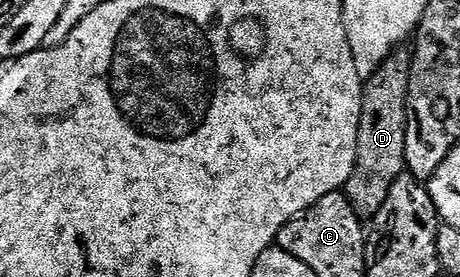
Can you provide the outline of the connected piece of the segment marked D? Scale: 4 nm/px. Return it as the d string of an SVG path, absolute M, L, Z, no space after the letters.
M397 49L382 61L375 73L367 76L362 97L362 117L358 125L358 149L354 161L354 173L350 173L346 194L350 205L361 220L370 221L386 205L390 185L405 174L406 133L410 130L408 109L408 74L412 72L412 52Z

